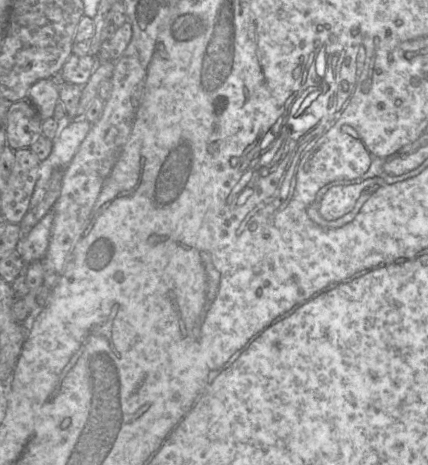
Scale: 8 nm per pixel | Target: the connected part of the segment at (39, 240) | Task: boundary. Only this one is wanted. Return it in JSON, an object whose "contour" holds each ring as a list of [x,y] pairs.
{"contour":[[[51,210],[26,236],[21,237],[16,249],[26,266],[44,258],[49,245],[52,223],[53,212]]]}

